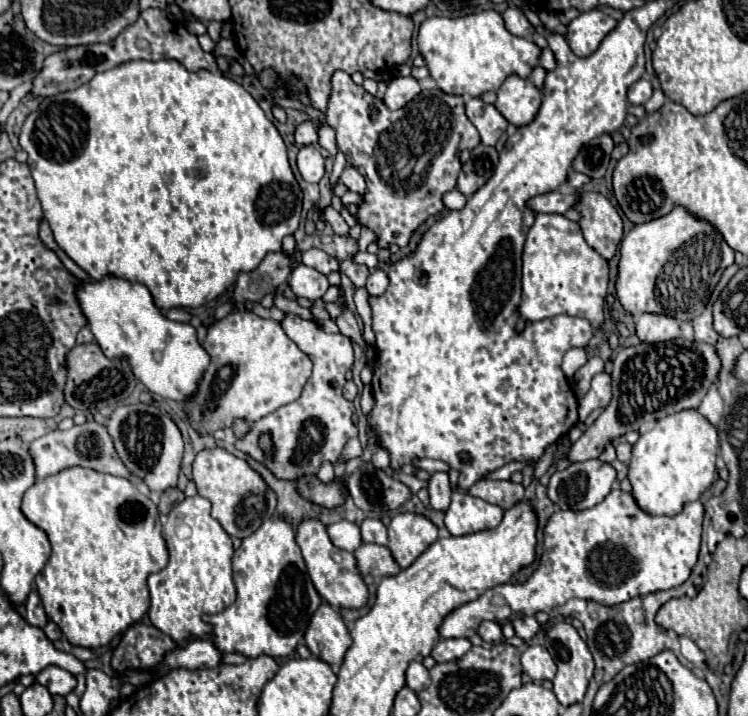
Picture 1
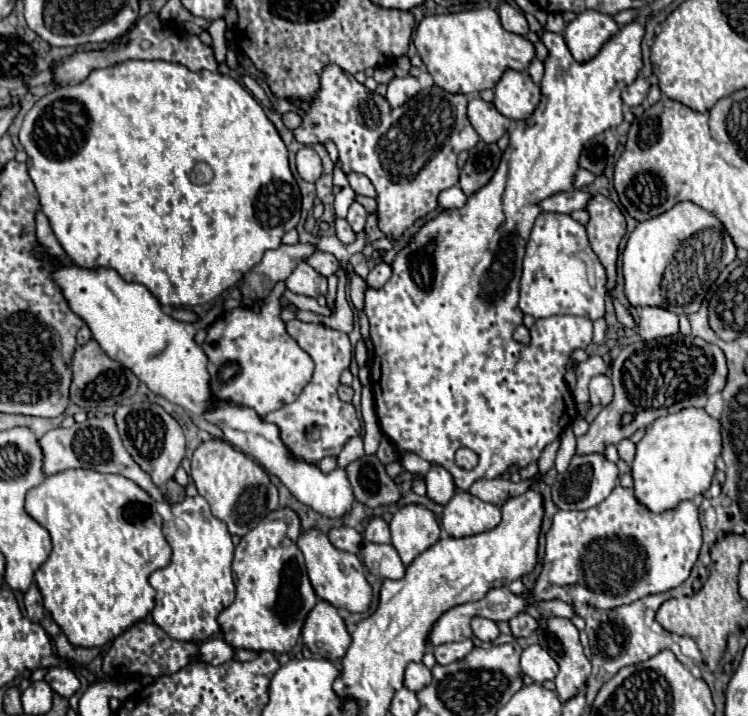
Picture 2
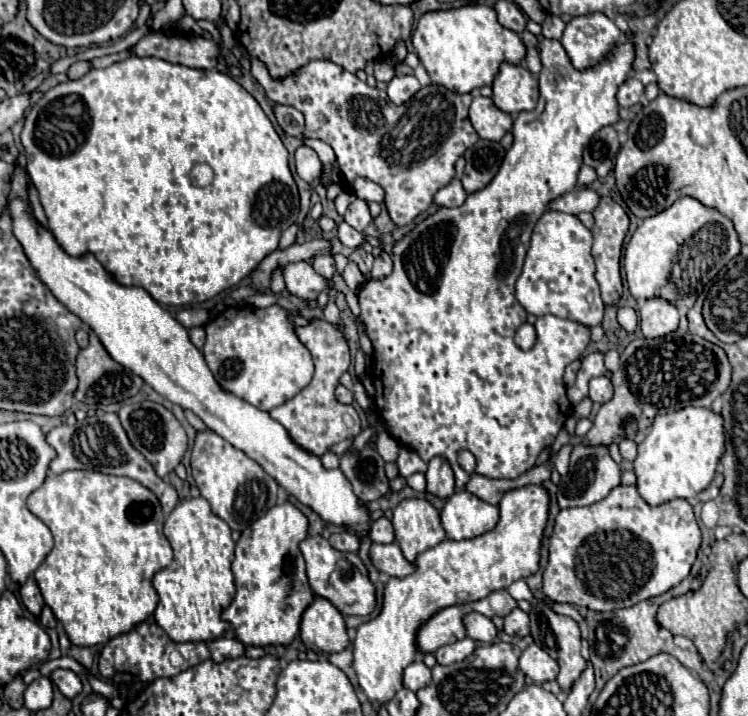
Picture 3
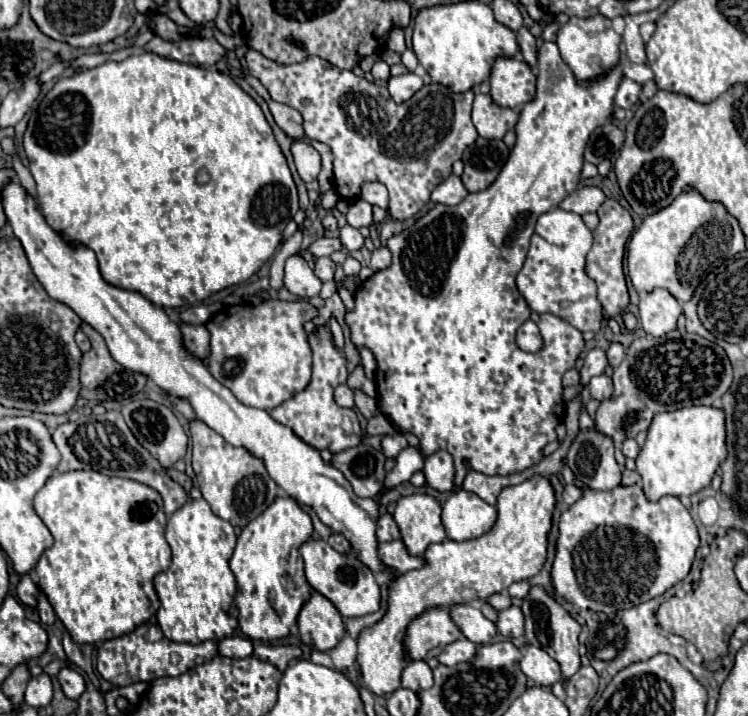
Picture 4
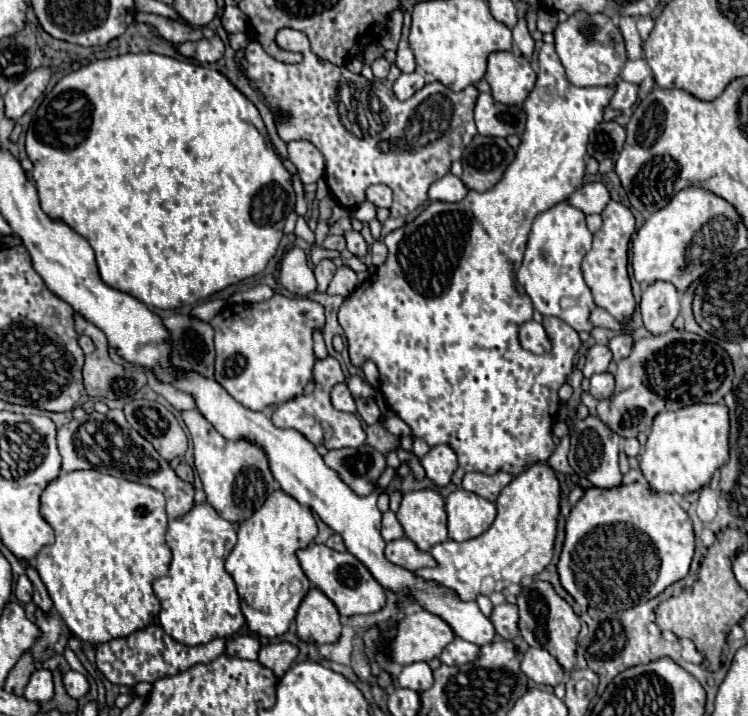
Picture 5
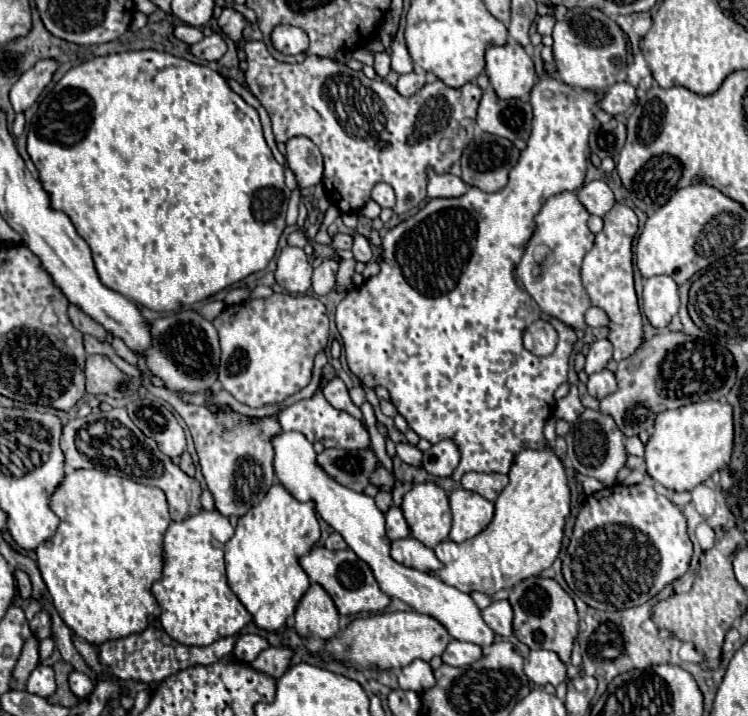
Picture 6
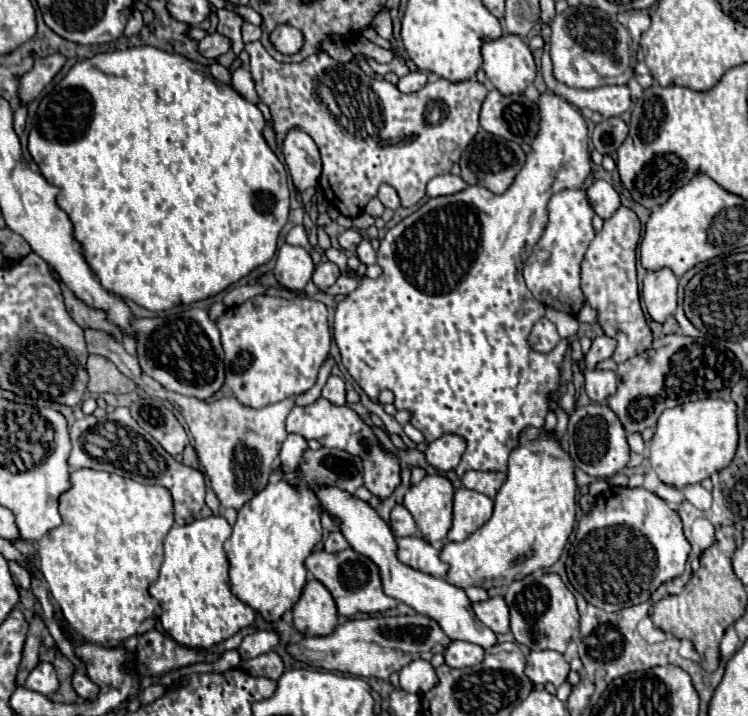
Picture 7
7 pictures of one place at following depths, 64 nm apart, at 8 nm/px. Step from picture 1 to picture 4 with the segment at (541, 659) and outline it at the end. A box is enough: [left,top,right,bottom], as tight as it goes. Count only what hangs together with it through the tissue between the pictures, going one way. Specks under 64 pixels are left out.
[520,646,562,686]

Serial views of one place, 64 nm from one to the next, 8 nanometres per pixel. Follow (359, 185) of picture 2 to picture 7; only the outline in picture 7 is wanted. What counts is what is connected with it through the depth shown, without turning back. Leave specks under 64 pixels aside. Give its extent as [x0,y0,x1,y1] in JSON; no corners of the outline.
[378,184,400,210]

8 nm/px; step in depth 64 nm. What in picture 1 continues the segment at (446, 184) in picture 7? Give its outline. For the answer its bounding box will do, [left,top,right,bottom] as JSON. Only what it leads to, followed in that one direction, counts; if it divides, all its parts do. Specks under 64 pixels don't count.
[442,188,466,210]

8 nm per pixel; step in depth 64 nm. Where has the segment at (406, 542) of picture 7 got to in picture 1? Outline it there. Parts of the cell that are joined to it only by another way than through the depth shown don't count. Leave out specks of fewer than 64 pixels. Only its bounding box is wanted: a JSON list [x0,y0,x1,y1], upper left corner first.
[354,544,400,576]

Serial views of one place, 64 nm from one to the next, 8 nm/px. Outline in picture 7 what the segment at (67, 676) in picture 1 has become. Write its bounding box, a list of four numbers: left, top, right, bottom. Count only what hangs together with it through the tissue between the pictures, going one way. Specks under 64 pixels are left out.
[72,674,100,700]

